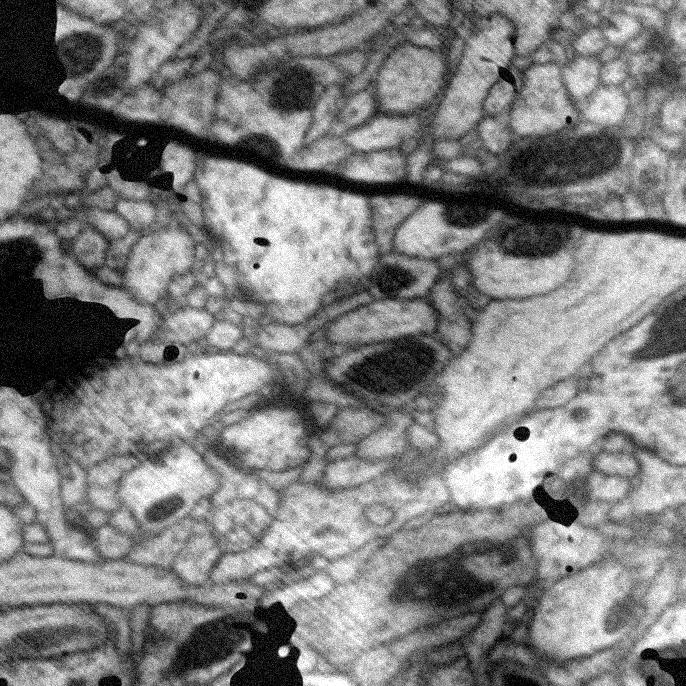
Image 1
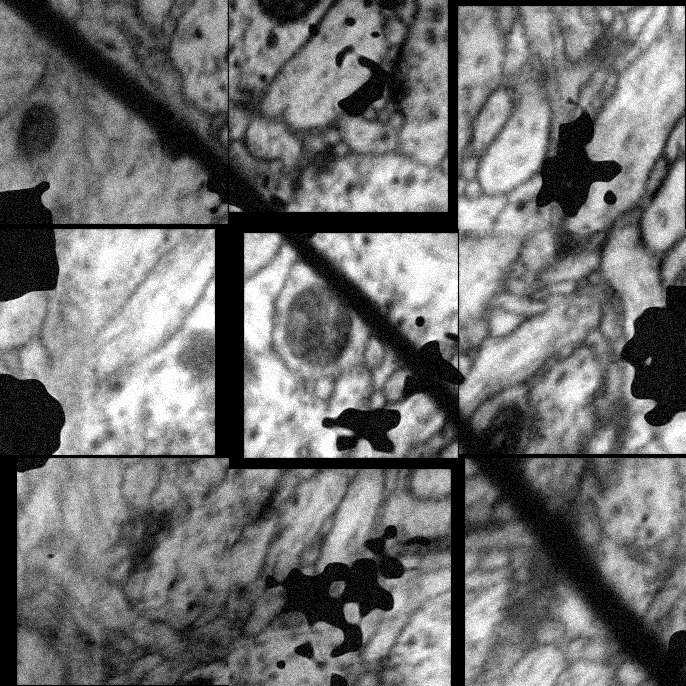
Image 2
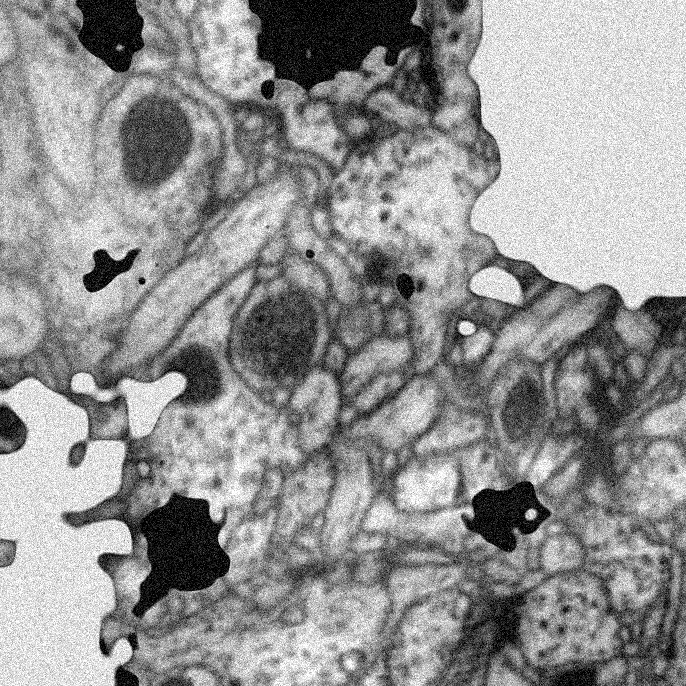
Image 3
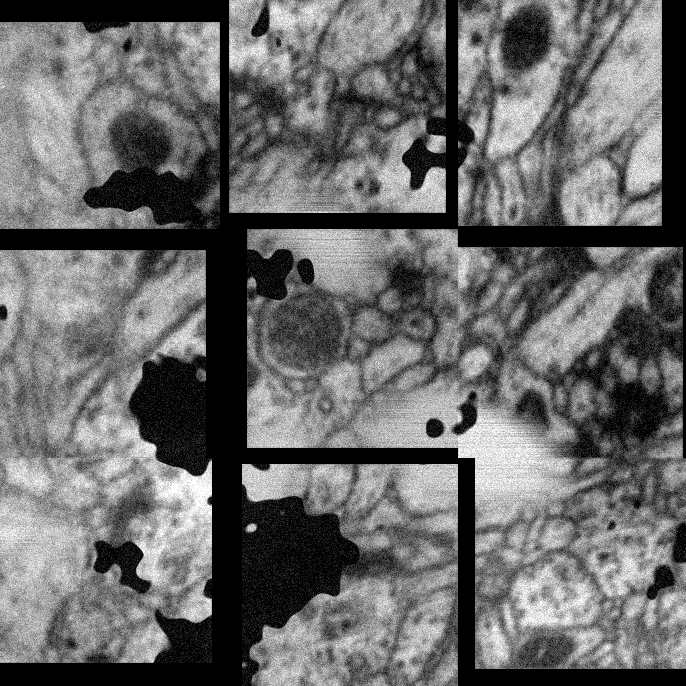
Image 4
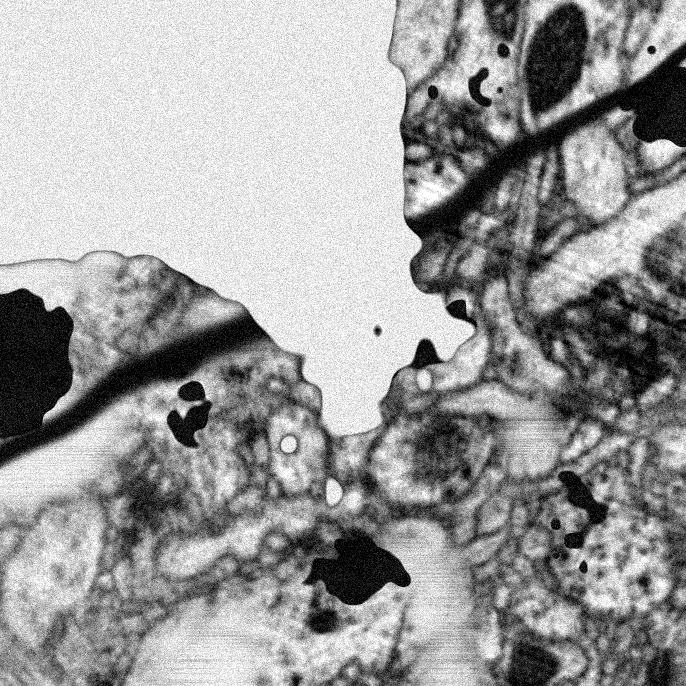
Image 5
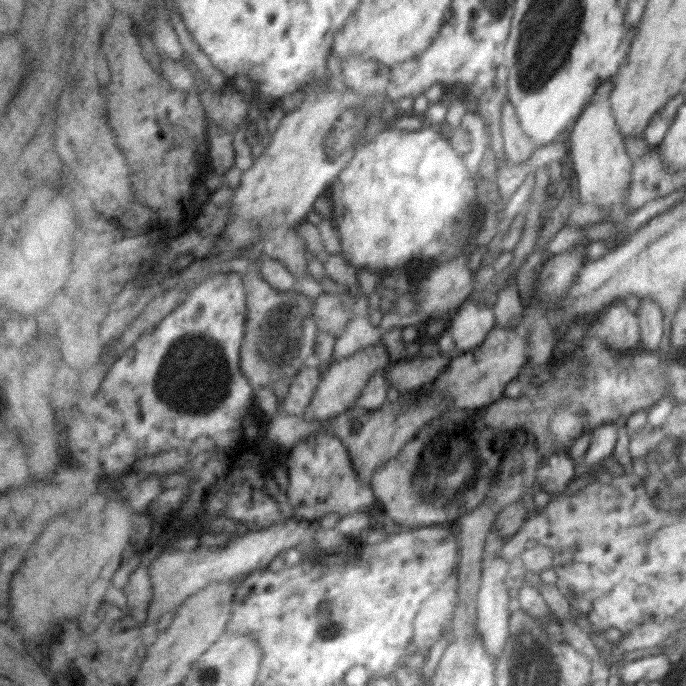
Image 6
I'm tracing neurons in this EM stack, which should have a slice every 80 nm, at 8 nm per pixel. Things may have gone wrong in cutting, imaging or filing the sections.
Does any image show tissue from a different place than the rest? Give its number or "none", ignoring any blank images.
1

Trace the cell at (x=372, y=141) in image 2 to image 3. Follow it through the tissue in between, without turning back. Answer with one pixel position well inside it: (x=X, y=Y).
(x=392, y=109)

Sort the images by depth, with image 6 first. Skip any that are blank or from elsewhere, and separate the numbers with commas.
6, 5, 4, 3, 2

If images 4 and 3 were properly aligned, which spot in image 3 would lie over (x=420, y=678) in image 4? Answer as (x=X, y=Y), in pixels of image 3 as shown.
(x=430, y=678)

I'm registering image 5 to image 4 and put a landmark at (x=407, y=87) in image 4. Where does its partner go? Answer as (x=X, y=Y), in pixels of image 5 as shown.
(x=429, y=128)

